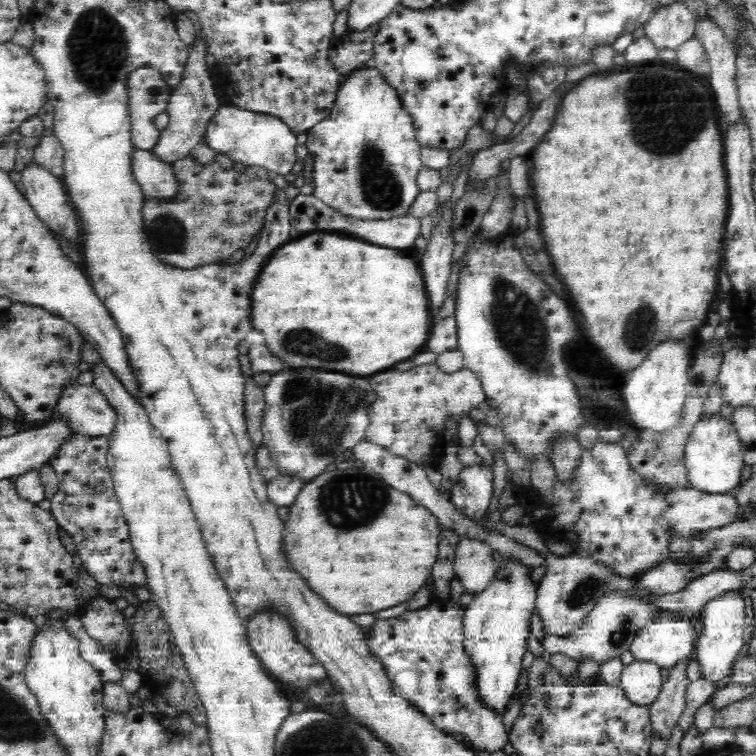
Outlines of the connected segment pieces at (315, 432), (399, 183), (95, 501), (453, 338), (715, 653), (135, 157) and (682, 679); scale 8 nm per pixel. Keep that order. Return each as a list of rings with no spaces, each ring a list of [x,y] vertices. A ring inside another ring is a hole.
[[[284,368],[263,386],[263,400],[261,430],[269,459],[280,475],[294,476],[305,485],[326,472],[328,464],[342,459],[346,450],[365,440],[378,391],[368,378]]]
[[[375,67],[366,68],[362,72],[354,72],[353,76],[346,83],[342,83],[340,90],[338,90],[336,104],[330,112],[330,116],[326,120],[322,120],[320,124],[316,124],[314,128],[310,128],[306,132],[308,140],[306,147],[308,152],[313,153],[316,158],[314,159],[314,196],[318,197],[328,207],[338,211],[342,216],[358,219],[358,220],[390,220],[394,217],[402,217],[410,215],[414,202],[418,200],[418,194],[421,190],[416,182],[418,174],[423,167],[422,154],[420,153],[420,143],[416,139],[415,128],[413,127],[412,119],[398,102],[396,95],[391,88],[386,87],[380,79],[380,74]]]
[[[68,435],[47,462],[59,480],[59,491],[51,500],[51,515],[65,529],[90,575],[100,584],[140,586],[145,584],[142,567],[130,542],[128,527],[114,490],[107,463],[109,435],[96,438]]]
[[[454,284],[454,292],[452,292],[452,306],[446,306],[445,310],[441,313],[441,318],[431,326],[434,328],[430,336],[430,351],[440,356],[440,354],[456,351],[459,348],[458,338],[458,320],[457,320],[457,307],[460,299],[460,284]]]
[[[730,592],[726,596],[716,598],[714,602],[710,601],[710,604],[702,610],[703,632],[700,634],[694,654],[694,659],[698,662],[700,679],[719,686],[731,678],[732,666],[745,651],[744,630],[741,626],[744,624],[747,606],[747,595]]]
[[[133,147],[130,153],[130,168],[145,198],[166,199],[176,194],[171,163],[162,161],[156,151]]]
[[[686,664],[670,669],[668,679],[663,682],[660,694],[649,704],[653,736],[667,744],[674,736],[674,730],[685,708],[685,688],[689,683]]]

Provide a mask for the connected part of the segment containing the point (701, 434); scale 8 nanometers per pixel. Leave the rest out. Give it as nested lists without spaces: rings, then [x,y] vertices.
[[[722,416],[704,421],[702,418],[689,436],[683,452],[683,467],[688,486],[712,495],[730,495],[740,486],[744,454],[740,451],[741,440],[737,430]]]

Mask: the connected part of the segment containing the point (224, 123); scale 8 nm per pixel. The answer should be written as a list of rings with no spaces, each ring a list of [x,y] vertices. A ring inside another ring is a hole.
[[[236,105],[218,107],[208,124],[205,138],[214,150],[228,154],[233,162],[262,165],[262,168],[276,175],[290,174],[298,160],[297,134],[284,121],[275,116],[250,112]]]

